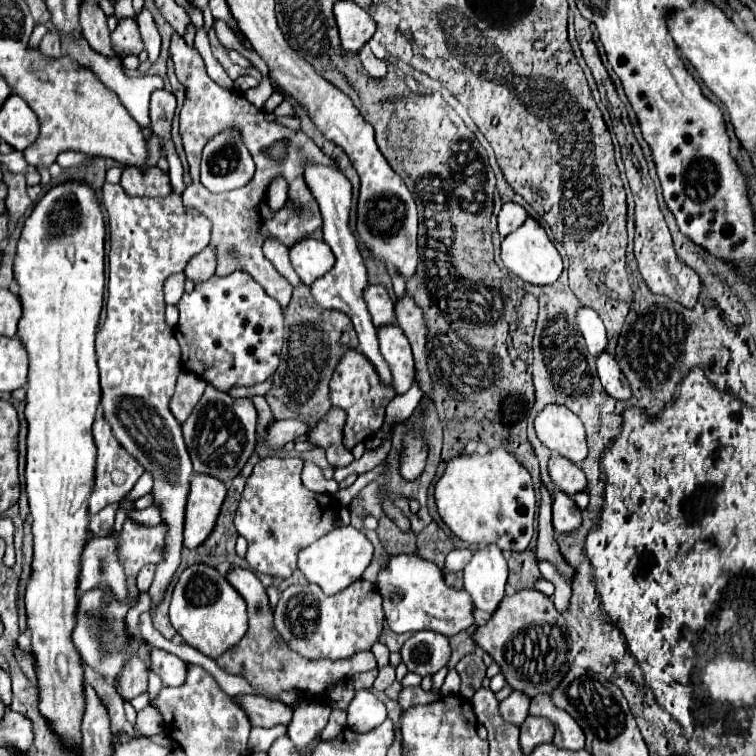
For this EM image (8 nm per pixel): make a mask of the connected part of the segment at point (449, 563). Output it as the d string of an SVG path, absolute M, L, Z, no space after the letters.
M454 549L454 551L450 551L446 555L446 571L448 573L462 571L470 559L472 559L472 551L470 549Z

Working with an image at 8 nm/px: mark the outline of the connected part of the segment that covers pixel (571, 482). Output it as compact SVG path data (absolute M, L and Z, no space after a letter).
M560 455L550 457L548 471L550 471L550 477L556 483L556 487L568 495L574 495L586 487L586 477L584 477L582 469L576 463L572 463Z

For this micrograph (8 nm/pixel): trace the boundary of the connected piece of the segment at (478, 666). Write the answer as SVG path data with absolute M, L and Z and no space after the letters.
M466 655L458 661L456 671L462 679L462 687L460 687L460 695L470 699L472 693L476 693L478 687L482 687L482 681L486 677L486 665L482 661L482 657L478 655Z

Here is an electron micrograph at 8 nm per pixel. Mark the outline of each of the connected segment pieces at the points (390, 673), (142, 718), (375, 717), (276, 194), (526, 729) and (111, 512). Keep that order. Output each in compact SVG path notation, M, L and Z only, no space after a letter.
M386 665L380 669L376 681L374 681L374 689L376 691L384 691L388 685L394 683L394 667L392 665Z
M144 707L142 711L138 711L138 717L136 717L136 727L142 735L146 737L152 737L156 733L162 733L164 731L164 721L160 717L160 713L154 709L154 707Z
M356 691L348 707L348 727L366 733L386 719L384 703L372 691Z
M274 179L272 183L270 183L270 189L268 189L268 201L270 201L270 205L276 209L276 205L284 205L284 201L286 201L286 191L288 191L288 185L286 185L286 181L284 179Z
M526 717L520 725L520 749L524 755L530 755L540 743L552 743L552 737L554 725L544 721L544 717Z
M108 505L90 518L89 530L95 537L106 537L114 530L116 505Z

